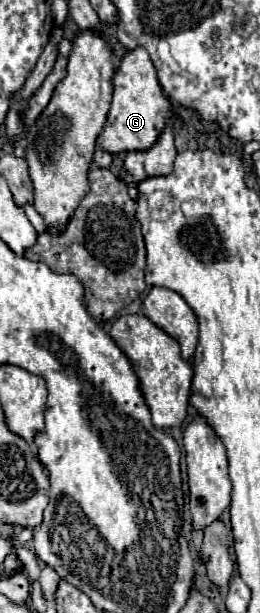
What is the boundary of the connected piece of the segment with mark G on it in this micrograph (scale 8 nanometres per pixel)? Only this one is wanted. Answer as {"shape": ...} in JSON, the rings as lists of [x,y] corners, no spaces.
{"shape":[[[136,47],[124,55],[122,63],[118,65],[112,77],[112,85],[112,107],[104,131],[98,137],[98,147],[112,155],[122,151],[144,151],[152,147],[164,129],[166,115],[172,115],[172,109],[162,95],[162,87],[156,79],[156,69],[144,47]]]}

